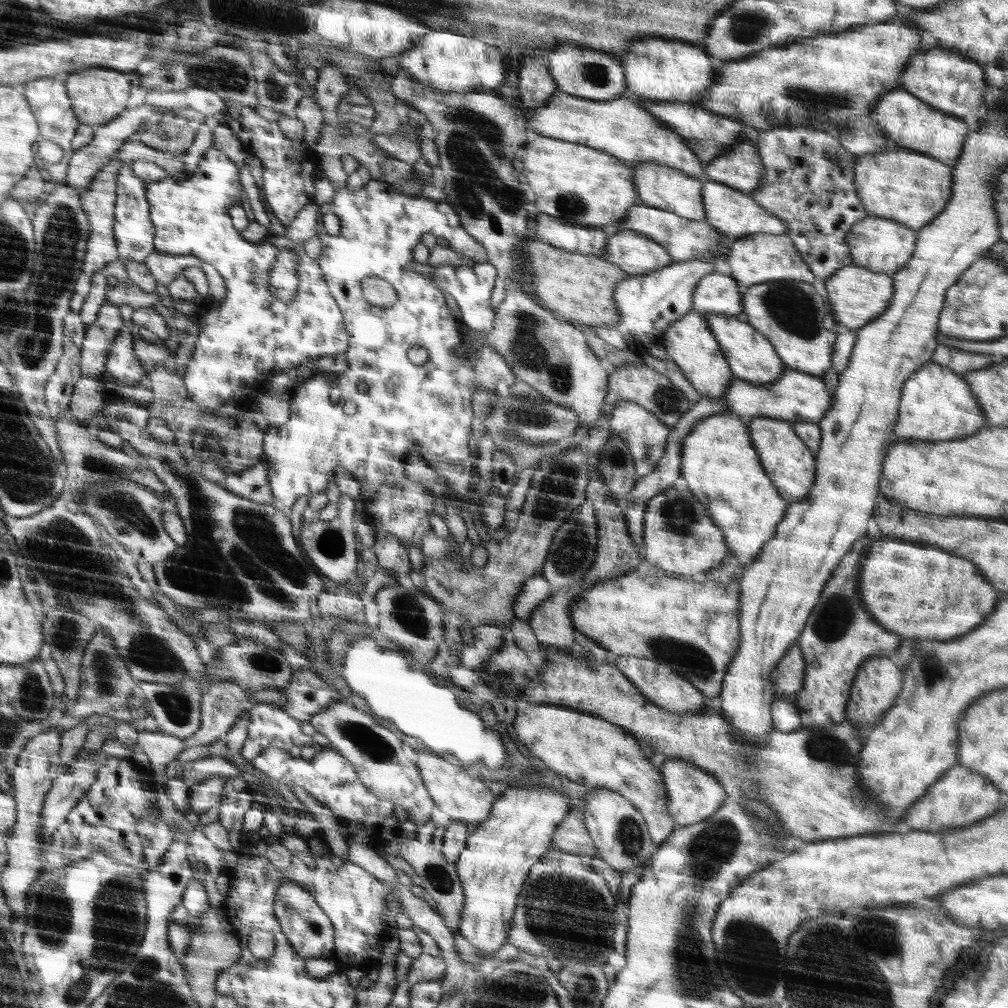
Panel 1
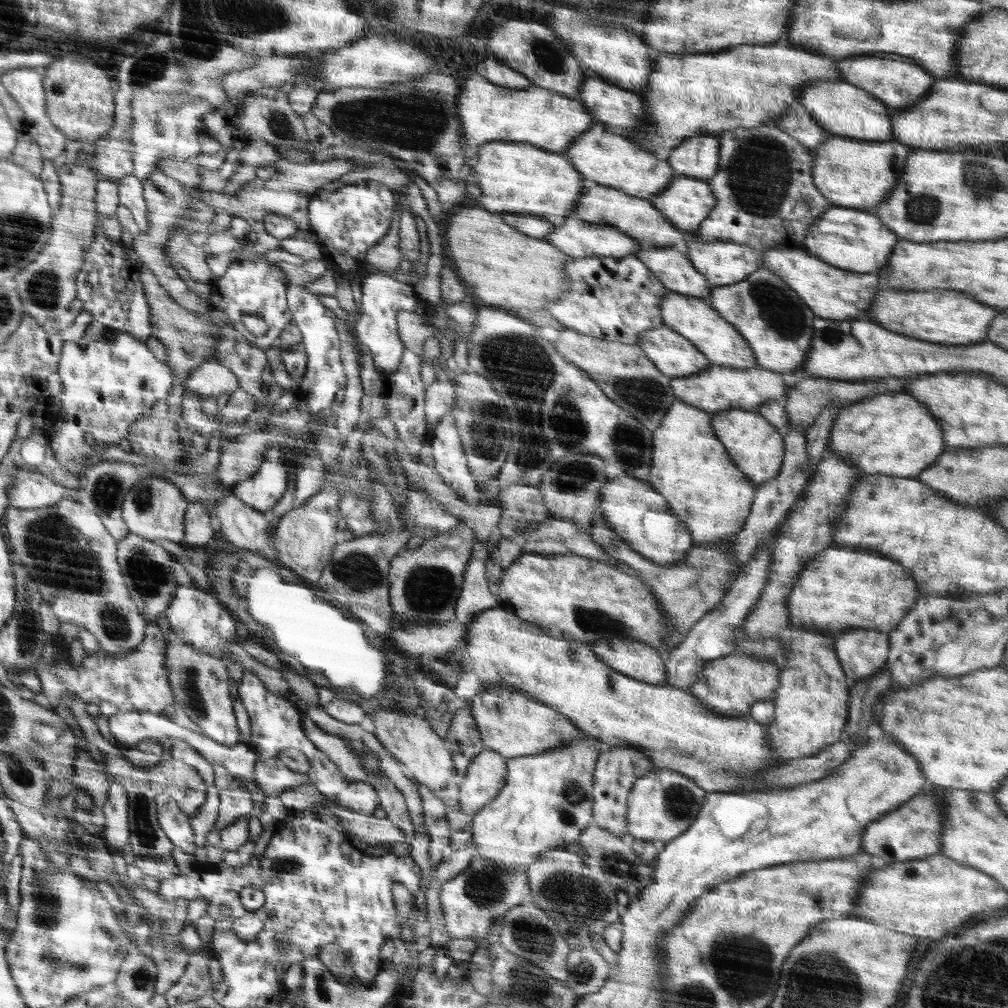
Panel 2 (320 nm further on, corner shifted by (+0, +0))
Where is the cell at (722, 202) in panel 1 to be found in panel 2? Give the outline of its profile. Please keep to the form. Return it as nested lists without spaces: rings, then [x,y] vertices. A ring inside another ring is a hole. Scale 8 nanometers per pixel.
[[[684,176],[674,178],[674,182],[666,190],[654,196],[650,201],[676,228],[688,233],[696,232],[702,226],[703,220],[710,215],[710,212],[718,204],[714,189],[710,187],[705,179]]]

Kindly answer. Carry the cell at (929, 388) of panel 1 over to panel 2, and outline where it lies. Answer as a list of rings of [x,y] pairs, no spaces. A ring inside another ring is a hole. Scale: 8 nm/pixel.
[[[885,393],[842,409],[832,423],[827,450],[855,464],[863,475],[916,478],[944,452],[944,433],[928,407],[904,393]]]

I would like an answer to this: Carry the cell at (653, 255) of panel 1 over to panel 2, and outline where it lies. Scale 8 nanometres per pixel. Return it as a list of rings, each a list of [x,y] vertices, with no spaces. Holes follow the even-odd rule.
[[[574,215],[565,217],[562,226],[555,226],[547,240],[572,257],[632,256],[642,251],[643,244],[620,229],[581,221]]]

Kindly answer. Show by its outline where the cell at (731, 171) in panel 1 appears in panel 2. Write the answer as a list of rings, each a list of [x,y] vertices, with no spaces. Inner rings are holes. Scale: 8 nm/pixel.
[[[717,135],[696,136],[673,148],[667,160],[676,176],[707,180],[720,166],[719,150]]]

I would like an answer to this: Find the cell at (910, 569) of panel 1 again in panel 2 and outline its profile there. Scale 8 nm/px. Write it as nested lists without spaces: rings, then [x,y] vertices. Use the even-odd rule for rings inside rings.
[[[832,546],[819,552],[799,571],[795,587],[787,596],[787,609],[791,625],[819,628],[834,637],[853,629],[873,629],[890,633],[911,610],[918,598],[920,598],[919,586],[916,584],[915,577],[902,564],[889,558],[882,558],[878,554],[854,552],[850,548]]]

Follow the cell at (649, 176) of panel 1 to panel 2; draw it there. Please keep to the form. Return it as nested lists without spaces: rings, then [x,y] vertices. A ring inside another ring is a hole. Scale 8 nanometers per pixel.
[[[598,121],[562,153],[575,162],[576,170],[584,178],[643,199],[652,200],[678,177],[668,160],[660,159],[650,149],[635,144],[628,137],[613,133],[606,124]]]

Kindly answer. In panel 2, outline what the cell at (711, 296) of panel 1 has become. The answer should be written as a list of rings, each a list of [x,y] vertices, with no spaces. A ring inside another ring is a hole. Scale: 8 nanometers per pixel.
[[[643,245],[642,251],[638,251],[635,257],[643,261],[668,289],[698,299],[708,299],[713,288],[710,281],[676,247],[646,247]]]

